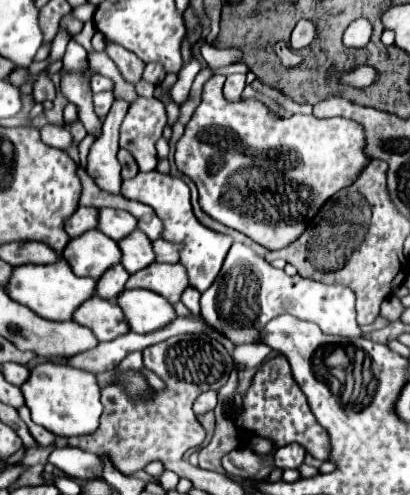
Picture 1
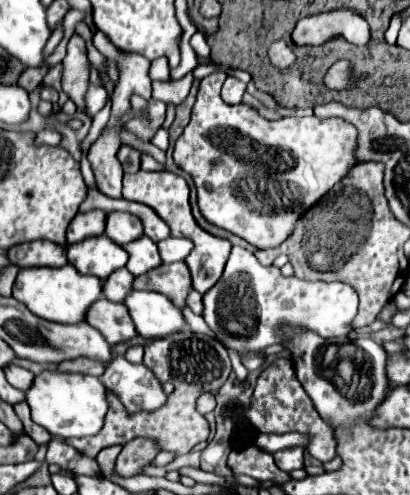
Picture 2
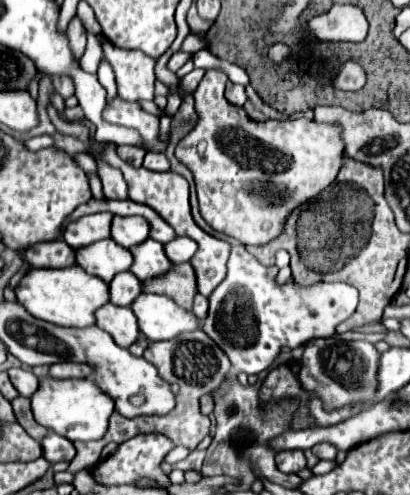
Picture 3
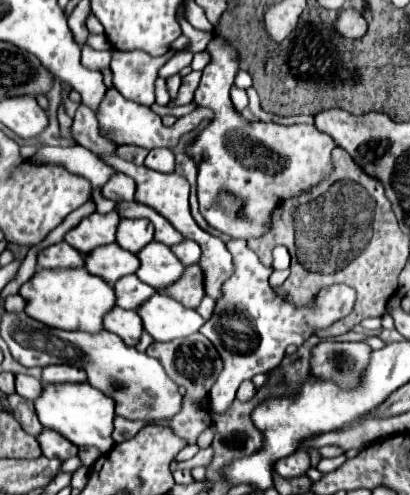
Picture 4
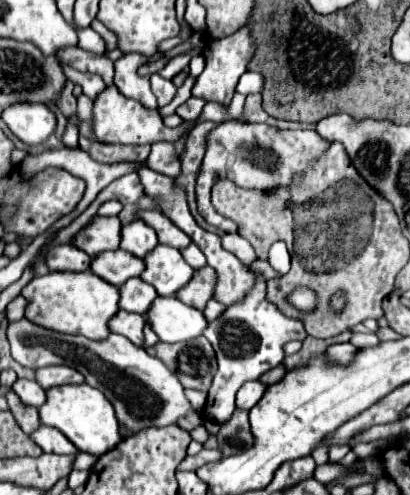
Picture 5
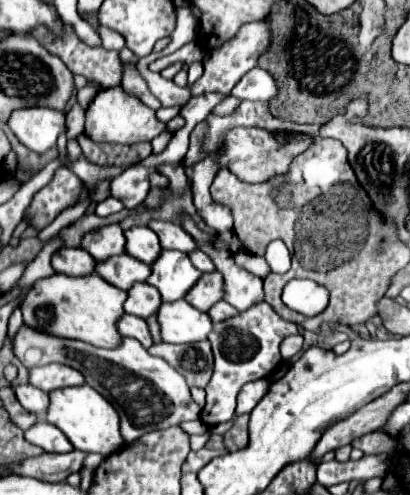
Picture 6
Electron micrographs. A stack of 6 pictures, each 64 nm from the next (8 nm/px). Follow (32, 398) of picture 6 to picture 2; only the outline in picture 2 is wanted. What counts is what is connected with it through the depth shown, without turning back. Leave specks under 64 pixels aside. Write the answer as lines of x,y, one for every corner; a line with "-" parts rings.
6,366
4,374
6,374
6,380
14,388
18,388
22,392
28,392
28,388
30,388
30,384
34,380
34,374
30,370
26,370
26,368
20,368
20,366

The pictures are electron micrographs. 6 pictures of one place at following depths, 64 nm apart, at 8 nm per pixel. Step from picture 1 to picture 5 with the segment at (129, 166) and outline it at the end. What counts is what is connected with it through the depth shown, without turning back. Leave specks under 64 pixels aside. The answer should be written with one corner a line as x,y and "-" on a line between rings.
80,136
80,148
88,152
94,160
104,164
116,164
122,160
146,160
150,154
150,146
122,146
122,144
102,144
90,138

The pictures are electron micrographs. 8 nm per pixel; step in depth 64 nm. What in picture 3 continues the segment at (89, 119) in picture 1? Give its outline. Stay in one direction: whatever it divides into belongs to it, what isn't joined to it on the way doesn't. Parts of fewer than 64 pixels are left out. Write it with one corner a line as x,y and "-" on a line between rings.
74,16
72,20
70,20
70,24
68,24
68,38
70,38
70,48
72,48
72,52
74,52
74,56
76,58
80,58
82,56
82,52
84,52
84,48
86,48
86,30
84,30
84,26
82,26
82,22
78,20
78,16

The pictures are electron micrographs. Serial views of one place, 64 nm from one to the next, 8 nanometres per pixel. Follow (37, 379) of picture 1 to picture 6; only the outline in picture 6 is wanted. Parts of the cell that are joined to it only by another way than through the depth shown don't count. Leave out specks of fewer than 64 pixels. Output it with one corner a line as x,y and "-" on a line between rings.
88,384
50,392
50,406
46,410
46,420
56,428
60,428
68,436
72,446
82,452
98,452
102,456
110,456
124,442
124,438
120,436
120,418
114,412
114,406

